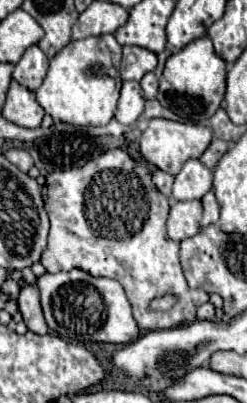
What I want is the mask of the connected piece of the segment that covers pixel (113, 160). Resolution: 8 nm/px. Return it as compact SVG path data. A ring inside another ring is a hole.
M109 149L107 153L85 163L83 167L49 173L43 187L43 199L51 219L49 243L41 257L41 263L47 269L47 273L81 269L93 277L109 277L119 281L133 307L133 317L137 319L139 327L147 331L171 329L177 327L181 321L191 323L195 319L195 311L201 305L201 299L199 295L189 291L179 263L179 243L169 239L165 229L169 215L169 199L163 193L159 193L159 189L155 189L149 173L143 177L135 173L135 161L127 151ZM167 293L173 293L177 297L177 303L169 311L149 309L149 303L155 297Z

